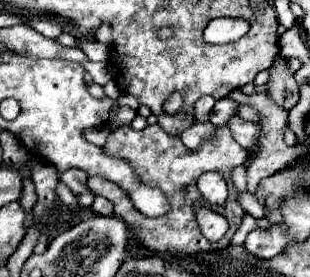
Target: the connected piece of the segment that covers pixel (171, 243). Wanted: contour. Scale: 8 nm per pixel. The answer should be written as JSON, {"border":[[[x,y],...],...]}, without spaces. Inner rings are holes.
{"border":[[[153,124],[153,126],[147,126],[145,130],[141,132],[135,132],[131,126],[123,126],[123,128],[117,128],[115,132],[111,132],[107,136],[107,142],[103,146],[103,152],[109,154],[109,156],[117,156],[117,158],[123,158],[125,162],[131,162],[131,168],[135,170],[137,178],[141,178],[143,184],[147,186],[159,186],[159,190],[169,198],[171,202],[171,210],[161,216],[161,218],[147,218],[143,216],[137,208],[135,208],[127,195],[127,192],[123,188],[115,183],[109,182],[107,178],[101,178],[101,176],[91,176],[88,178],[87,184],[91,186],[91,190],[97,194],[97,196],[105,196],[107,200],[113,202],[115,206],[115,216],[123,218],[129,226],[133,226],[137,230],[137,238],[151,250],[157,250],[157,252],[177,252],[177,254],[193,254],[193,252],[207,252],[207,250],[223,250],[229,246],[235,230],[239,228],[241,224],[241,218],[243,218],[243,210],[237,202],[237,190],[231,182],[231,170],[239,164],[245,164],[247,160],[247,150],[241,148],[231,132],[227,130],[227,126],[219,126],[215,128],[215,134],[205,140],[195,152],[191,152],[187,146],[183,146],[181,138],[179,136],[169,136],[159,124]],[[205,172],[219,172],[227,186],[229,186],[229,196],[227,196],[227,202],[223,206],[209,206],[211,210],[219,212],[221,216],[227,218],[229,222],[229,230],[227,234],[223,236],[223,240],[219,242],[209,242],[199,226],[197,226],[197,220],[195,220],[195,214],[191,210],[191,204],[193,202],[201,202],[199,200],[199,190],[197,190],[197,178]]]}

